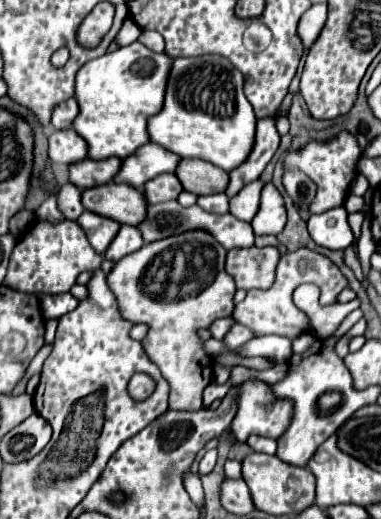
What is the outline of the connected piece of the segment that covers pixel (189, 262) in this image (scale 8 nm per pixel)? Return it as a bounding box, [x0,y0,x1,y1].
[108,229,236,409]

